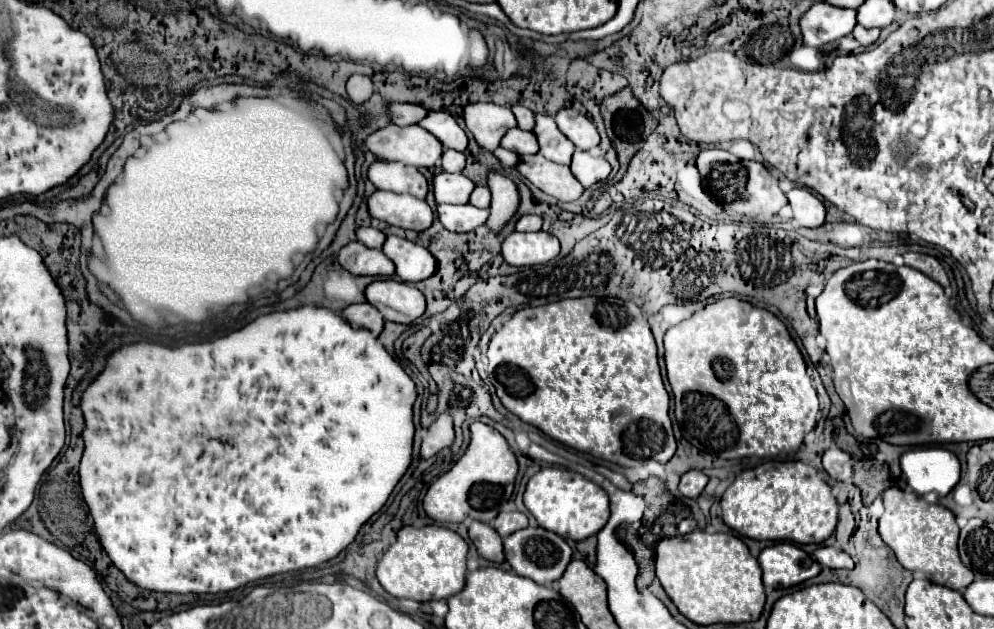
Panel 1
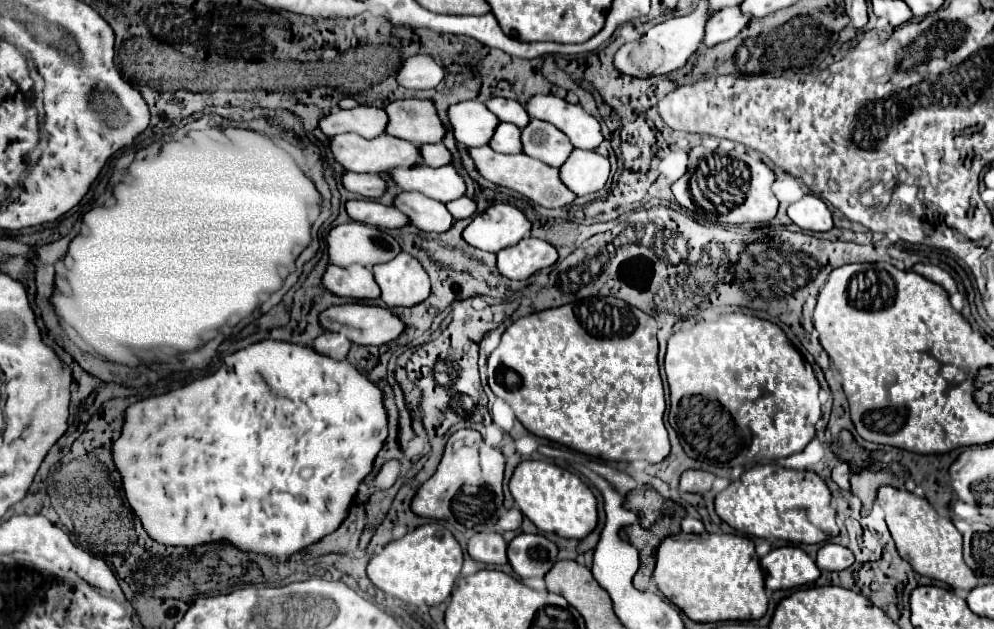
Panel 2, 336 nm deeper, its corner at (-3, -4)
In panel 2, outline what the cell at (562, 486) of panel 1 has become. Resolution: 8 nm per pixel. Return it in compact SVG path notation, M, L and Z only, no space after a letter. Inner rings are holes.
M523 461L515 467L509 479L509 491L523 511L539 531L555 533L567 539L583 539L597 525L597 501L591 489L571 471L561 469L547 461Z

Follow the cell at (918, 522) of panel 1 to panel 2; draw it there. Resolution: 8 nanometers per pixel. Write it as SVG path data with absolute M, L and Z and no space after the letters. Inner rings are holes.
M885 485L877 493L877 503L885 511L885 521L889 525L899 555L913 567L913 571L925 577L945 581L953 589L971 591L977 585L973 571L963 561L961 533L955 529L955 525L949 519L939 517L939 513L929 505L927 499L917 497L907 490Z

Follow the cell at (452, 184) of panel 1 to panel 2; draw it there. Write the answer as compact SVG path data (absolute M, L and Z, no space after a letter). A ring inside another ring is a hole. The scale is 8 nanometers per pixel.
M419 163L407 169L395 167L389 175L401 191L421 191L439 203L449 203L465 195L465 183L453 165L427 167Z

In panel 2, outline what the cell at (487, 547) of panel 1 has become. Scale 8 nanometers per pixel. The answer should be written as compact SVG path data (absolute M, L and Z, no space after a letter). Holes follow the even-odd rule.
M475 533L469 539L469 555L487 565L507 563L507 543L499 533Z

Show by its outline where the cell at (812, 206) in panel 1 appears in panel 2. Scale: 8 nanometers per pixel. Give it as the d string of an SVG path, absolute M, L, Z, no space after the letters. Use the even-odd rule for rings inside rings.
M807 193L801 201L787 209L791 221L807 231L829 231L833 229L833 215L823 199Z

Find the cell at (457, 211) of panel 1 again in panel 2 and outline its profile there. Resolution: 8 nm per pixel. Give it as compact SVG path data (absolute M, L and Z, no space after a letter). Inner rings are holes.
M401 191L393 205L403 211L409 217L409 223L423 229L423 231L447 231L455 219L451 219L451 213L447 211L445 205L437 203L435 199L419 193L419 191Z

